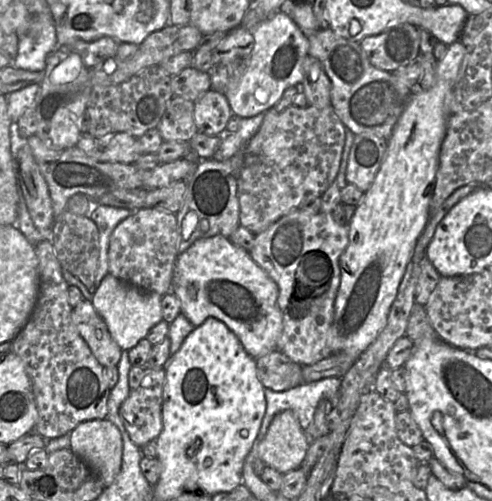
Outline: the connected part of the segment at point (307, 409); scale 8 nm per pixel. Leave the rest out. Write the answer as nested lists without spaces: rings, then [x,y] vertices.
[[[329,377],[282,392],[265,388],[266,412],[255,442],[259,443],[264,439],[274,417],[285,410],[293,411],[301,428],[306,431],[314,420],[320,401],[329,400],[332,408],[337,405],[339,398],[336,395],[340,391],[341,382],[339,377]]]

